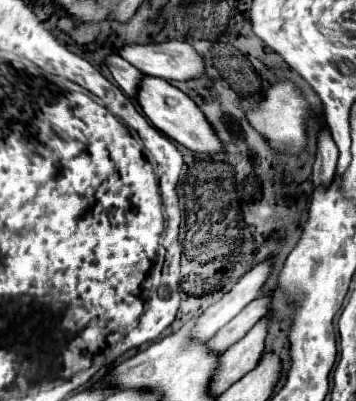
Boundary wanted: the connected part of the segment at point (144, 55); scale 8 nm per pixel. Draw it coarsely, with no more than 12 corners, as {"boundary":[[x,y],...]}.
{"boundary":[[185,41],[131,45],[119,55],[145,75],[189,81],[205,75]]}

